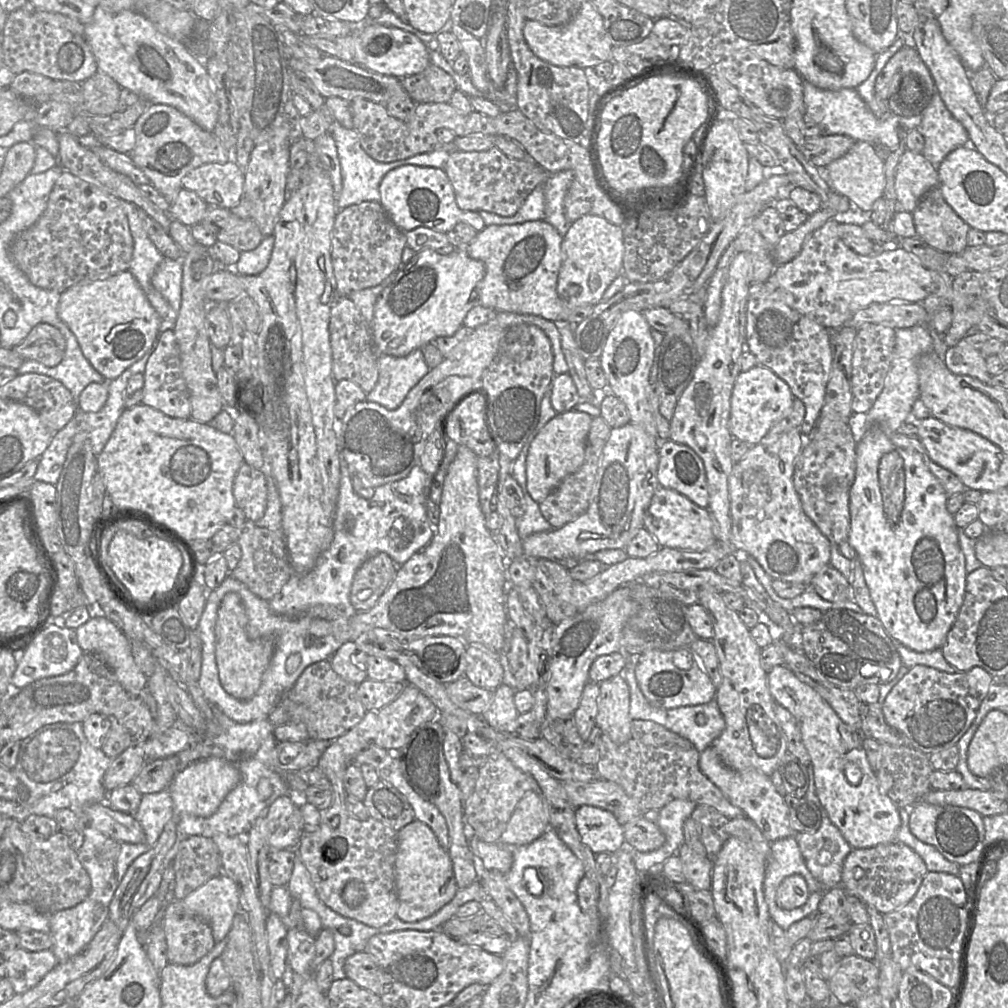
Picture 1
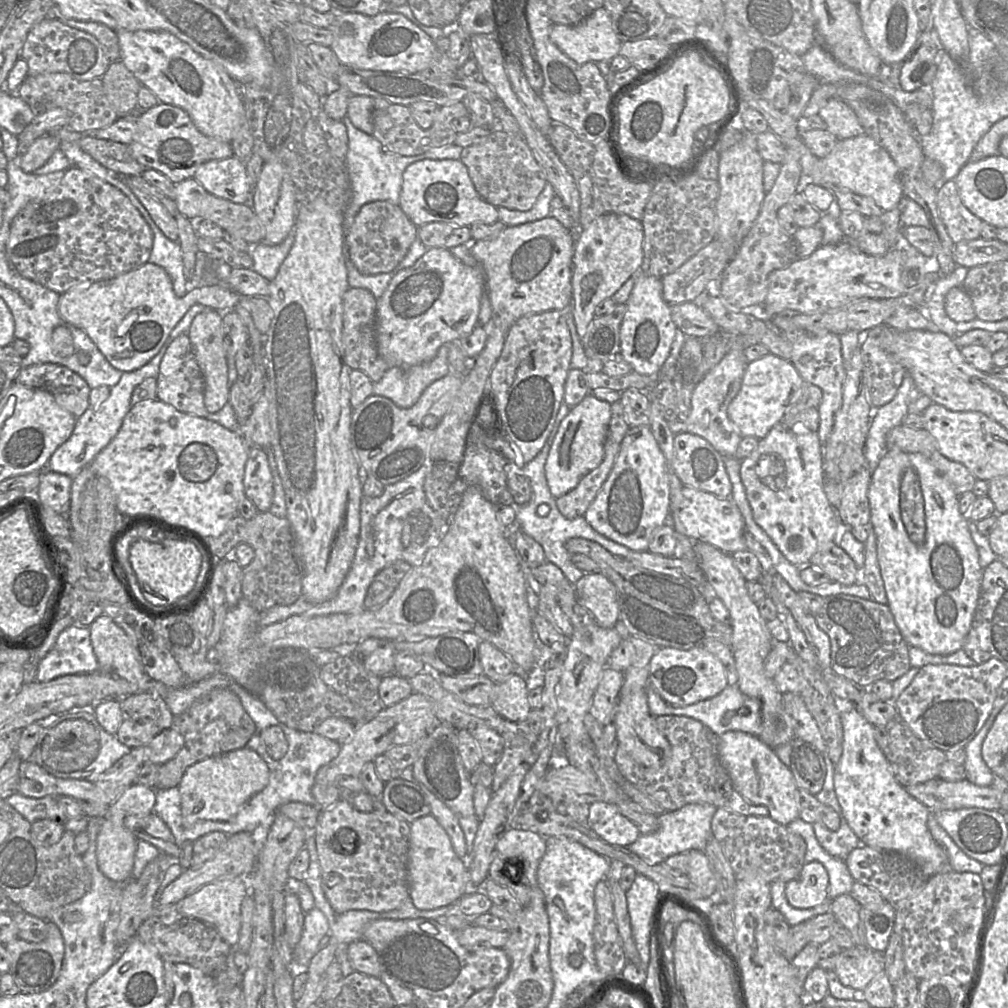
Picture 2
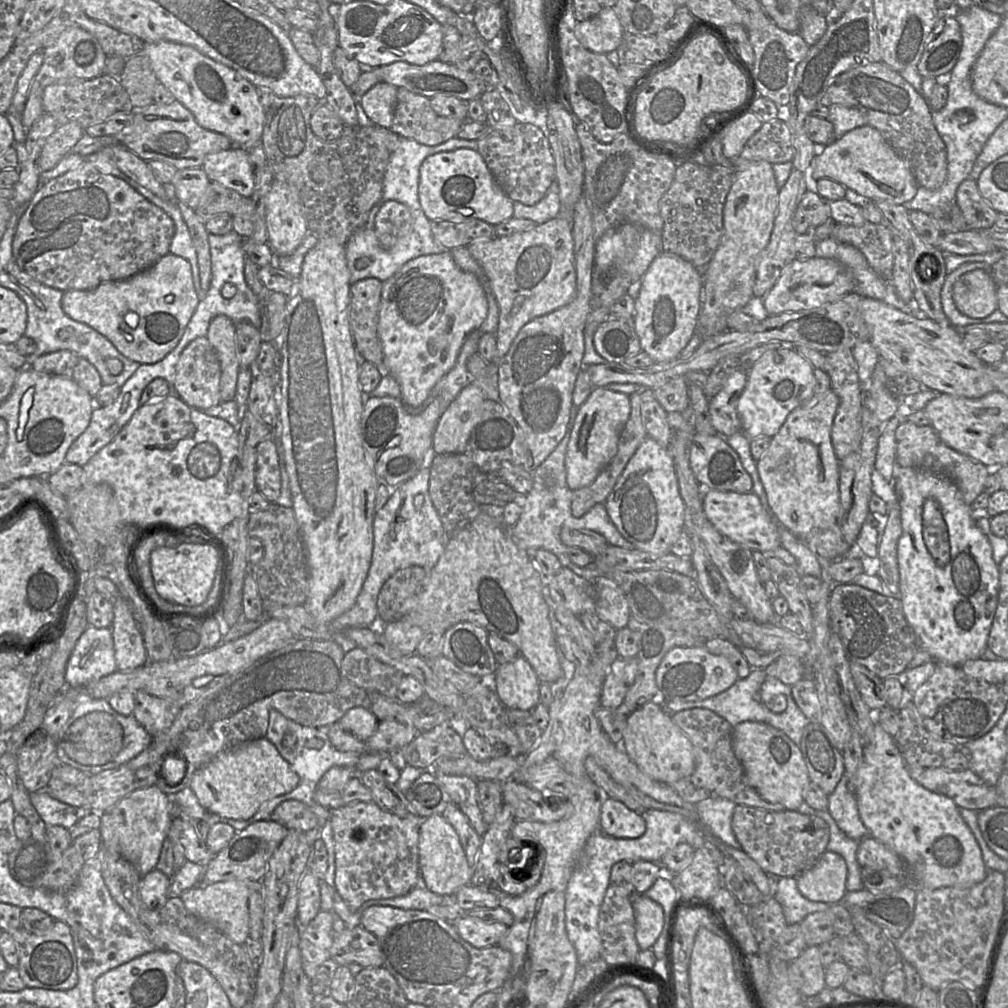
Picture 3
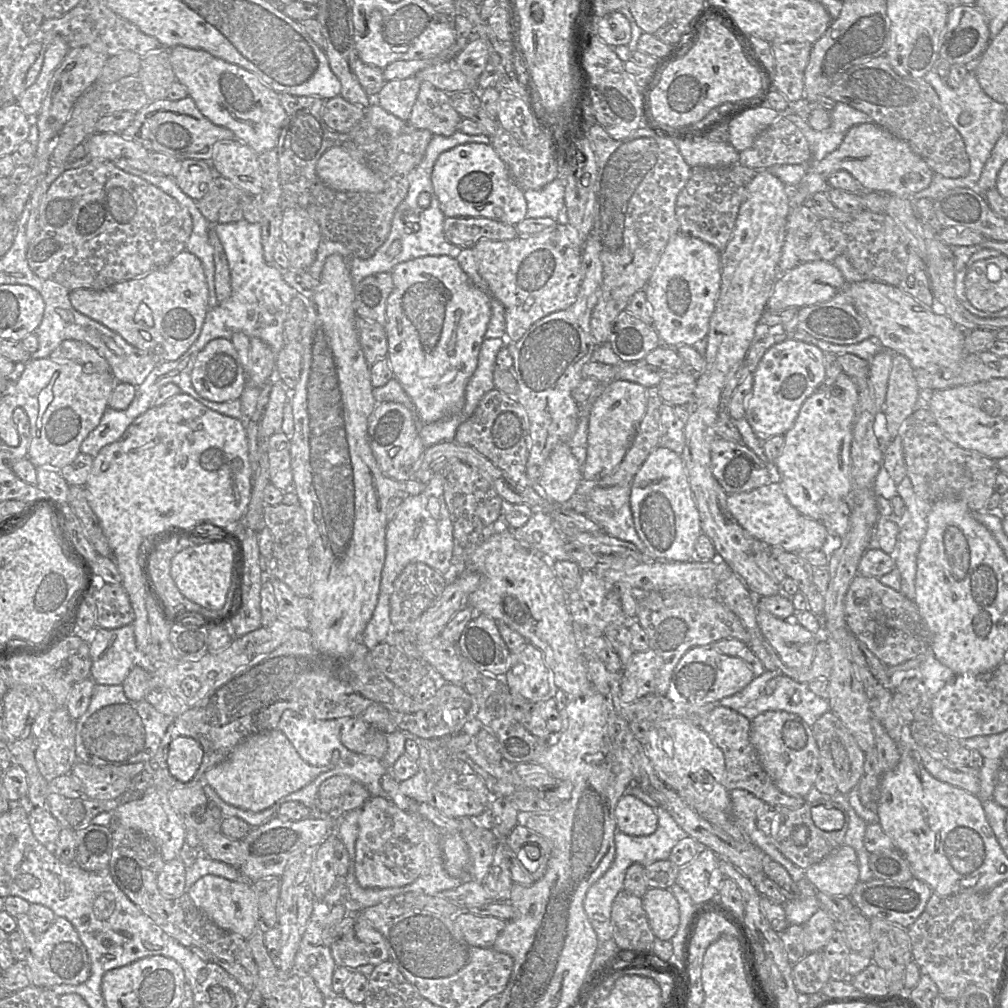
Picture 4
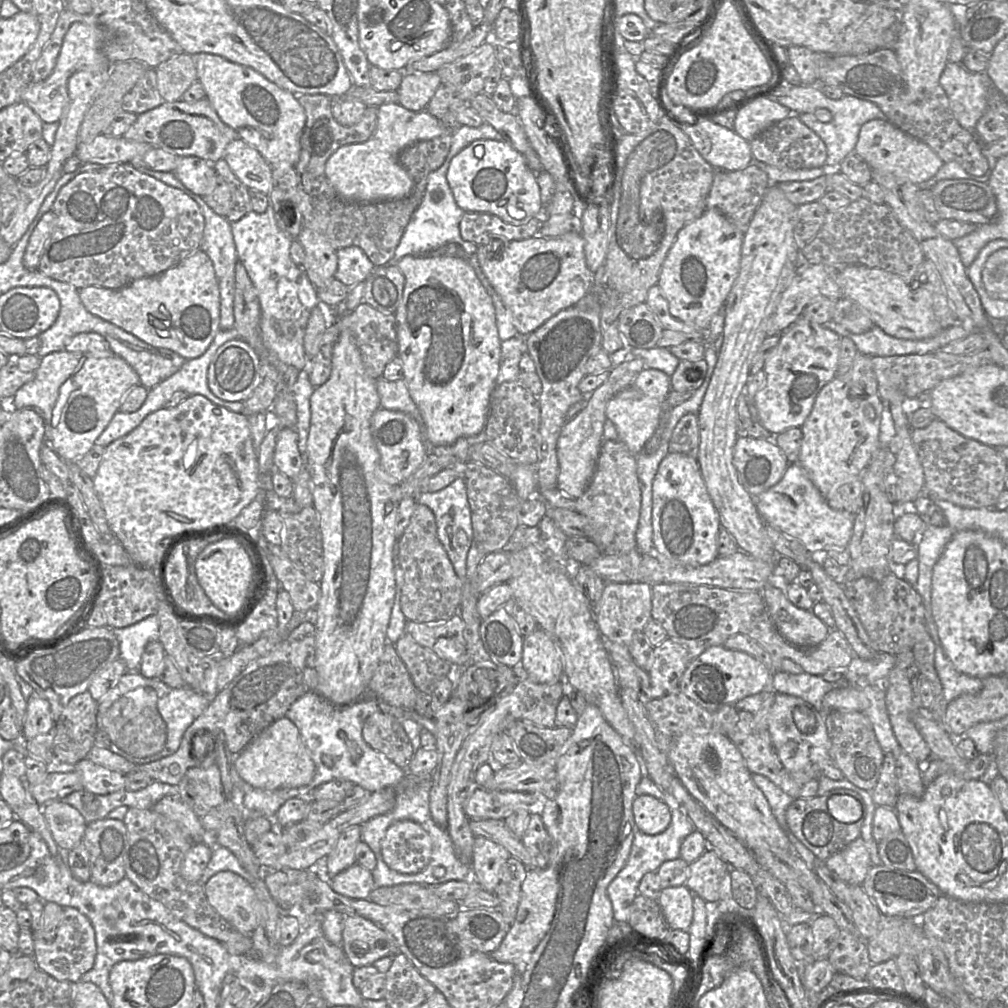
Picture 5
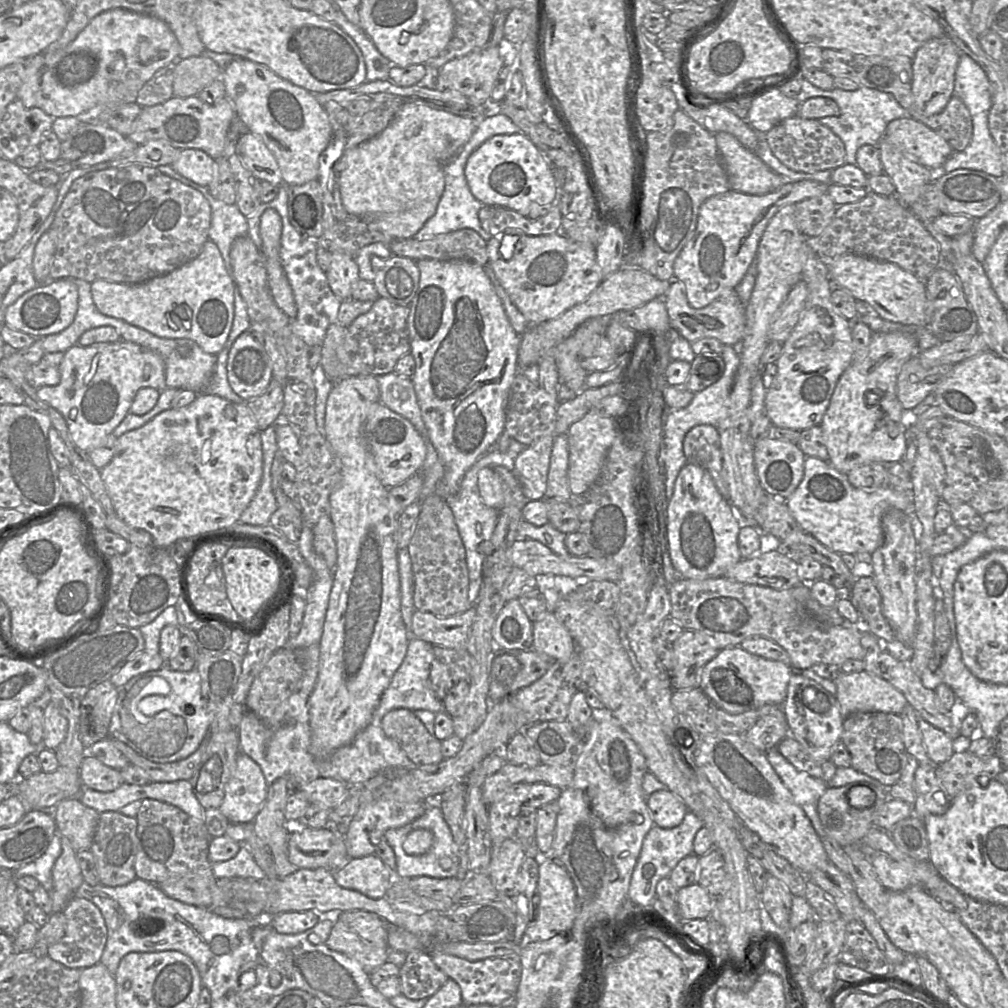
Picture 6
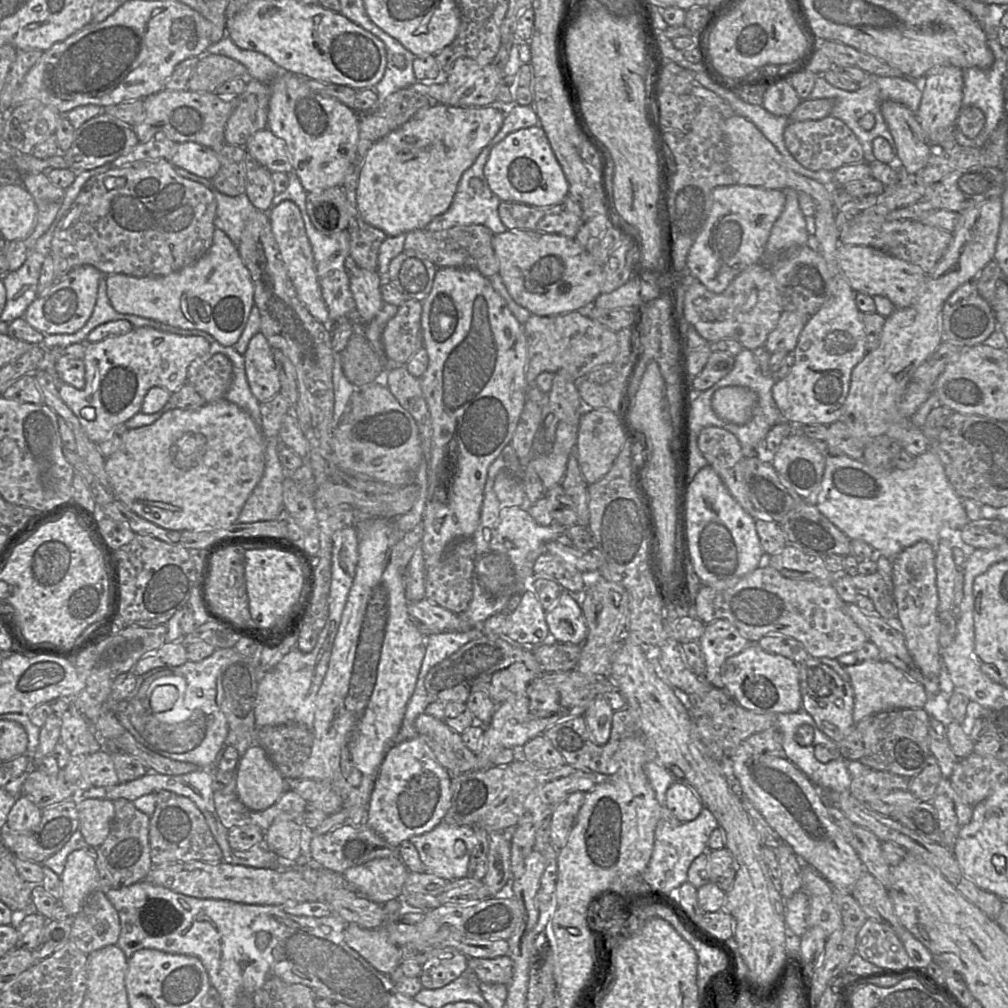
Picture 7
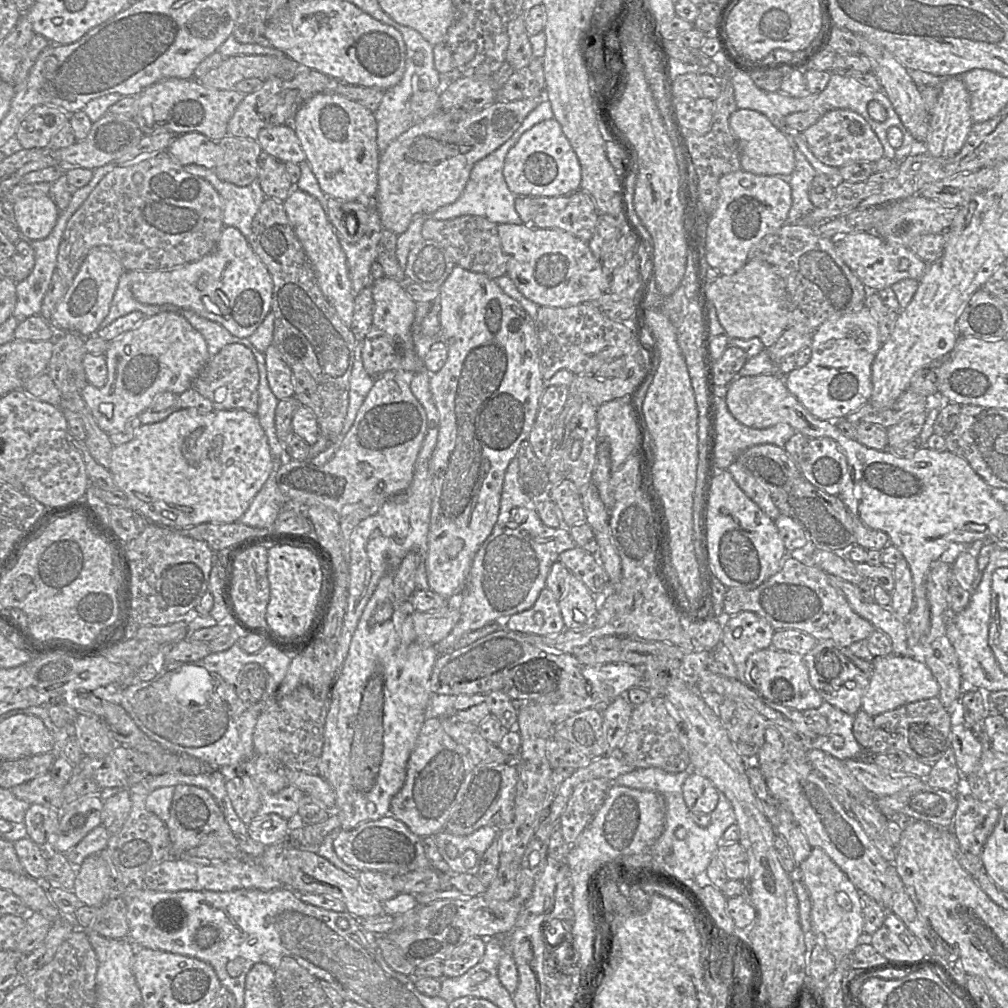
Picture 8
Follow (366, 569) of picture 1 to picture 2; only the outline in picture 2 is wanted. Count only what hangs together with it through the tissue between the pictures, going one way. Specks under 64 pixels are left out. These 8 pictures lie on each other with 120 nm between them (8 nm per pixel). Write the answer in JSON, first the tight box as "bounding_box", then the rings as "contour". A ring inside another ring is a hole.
{"bounding_box":[364,561,411,608],"contour":[[[396,561],[378,572],[367,590],[364,607],[380,608],[392,596],[411,567],[411,564],[405,561]]]}

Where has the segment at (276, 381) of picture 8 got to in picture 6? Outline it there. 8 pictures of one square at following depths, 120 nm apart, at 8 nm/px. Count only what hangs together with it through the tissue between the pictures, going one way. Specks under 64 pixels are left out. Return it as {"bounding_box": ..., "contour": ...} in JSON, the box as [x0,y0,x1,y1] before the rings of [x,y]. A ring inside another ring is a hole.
{"bounding_box":[226,331,273,403],"contour":[[[249,331],[232,344],[226,369],[231,389],[245,403],[260,396],[273,378],[269,356]]]}

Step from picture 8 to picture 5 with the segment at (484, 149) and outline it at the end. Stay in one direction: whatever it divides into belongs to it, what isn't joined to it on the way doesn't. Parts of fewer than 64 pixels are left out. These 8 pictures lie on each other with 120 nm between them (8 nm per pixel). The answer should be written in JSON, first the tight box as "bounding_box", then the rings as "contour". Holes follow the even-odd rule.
{"bounding_box":[325,103,454,203],"contour":[[[398,103],[378,107],[376,129],[363,143],[345,145],[334,152],[325,165],[325,175],[336,194],[348,201],[372,203],[403,199],[411,194],[414,182],[399,163],[399,154],[407,146],[431,140],[454,129],[446,127],[425,110],[410,111]]]}

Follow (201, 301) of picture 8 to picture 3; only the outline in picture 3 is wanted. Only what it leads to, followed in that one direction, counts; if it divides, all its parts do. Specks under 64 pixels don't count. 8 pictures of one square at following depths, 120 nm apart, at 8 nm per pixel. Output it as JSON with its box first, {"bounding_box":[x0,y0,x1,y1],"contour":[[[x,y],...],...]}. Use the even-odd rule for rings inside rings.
{"bounding_box":[61,253,199,364],"contour":[[[169,253],[148,269],[125,280],[108,281],[91,290],[66,291],[61,305],[70,318],[98,331],[128,359],[140,364],[154,364],[177,346],[199,301],[190,262]]]}

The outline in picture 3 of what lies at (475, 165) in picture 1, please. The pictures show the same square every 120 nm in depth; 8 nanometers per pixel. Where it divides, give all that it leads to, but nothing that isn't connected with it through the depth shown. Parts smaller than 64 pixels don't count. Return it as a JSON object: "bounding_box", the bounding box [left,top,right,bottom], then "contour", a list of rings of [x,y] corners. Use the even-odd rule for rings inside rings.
{"bounding_box":[477,123,556,206],"contour":[[[517,123],[513,137],[508,140],[496,130],[488,132],[478,140],[477,149],[485,160],[495,181],[514,202],[531,206],[539,202],[556,178],[555,160],[547,135],[531,123]]]}

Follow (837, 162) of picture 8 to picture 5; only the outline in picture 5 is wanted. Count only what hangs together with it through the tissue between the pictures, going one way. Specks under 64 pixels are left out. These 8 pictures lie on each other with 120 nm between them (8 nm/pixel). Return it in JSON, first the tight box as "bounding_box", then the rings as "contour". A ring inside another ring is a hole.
{"bounding_box":[750,117,827,170],"contour":[[[798,117],[780,120],[750,141],[752,158],[782,170],[811,169],[824,166],[827,150],[822,139]]]}

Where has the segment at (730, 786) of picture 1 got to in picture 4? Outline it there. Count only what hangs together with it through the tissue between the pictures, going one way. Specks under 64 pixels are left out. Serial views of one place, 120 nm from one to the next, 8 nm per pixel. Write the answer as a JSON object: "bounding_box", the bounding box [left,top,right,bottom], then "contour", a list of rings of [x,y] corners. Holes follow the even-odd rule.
{"bounding_box":[750,711,819,797],"contour":[[[766,711],[751,720],[750,741],[775,785],[790,796],[804,797],[813,787],[819,769],[819,752],[811,726],[786,711]]]}

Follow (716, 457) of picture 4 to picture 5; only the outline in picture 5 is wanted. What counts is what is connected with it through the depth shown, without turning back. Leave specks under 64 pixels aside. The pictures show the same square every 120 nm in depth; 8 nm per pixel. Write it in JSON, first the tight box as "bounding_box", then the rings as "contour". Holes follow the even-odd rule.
{"bounding_box":[733,437,790,496],"contour":[[[738,437],[733,464],[742,486],[757,496],[782,479],[790,462],[774,440]]]}

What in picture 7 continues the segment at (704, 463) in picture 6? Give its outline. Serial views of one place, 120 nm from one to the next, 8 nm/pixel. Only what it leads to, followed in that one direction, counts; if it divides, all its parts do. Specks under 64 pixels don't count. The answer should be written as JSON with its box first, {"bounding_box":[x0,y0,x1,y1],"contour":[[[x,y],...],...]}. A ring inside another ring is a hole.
{"bounding_box":[697,426,769,521],"contour":[[[709,426],[701,430],[697,446],[707,465],[716,471],[735,500],[755,519],[768,521],[769,515],[755,508],[747,494],[746,483],[736,475],[736,465],[744,456],[738,438],[728,430]]]}

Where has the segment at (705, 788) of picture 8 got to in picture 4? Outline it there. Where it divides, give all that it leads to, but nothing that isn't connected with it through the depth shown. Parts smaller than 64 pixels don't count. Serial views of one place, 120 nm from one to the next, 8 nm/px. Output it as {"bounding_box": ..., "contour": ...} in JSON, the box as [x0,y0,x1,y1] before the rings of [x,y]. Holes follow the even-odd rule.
{"bounding_box":[615,794,658,836],"contour":[[[625,794],[619,799],[615,818],[618,831],[631,836],[650,835],[658,826],[654,808],[631,794]]]}

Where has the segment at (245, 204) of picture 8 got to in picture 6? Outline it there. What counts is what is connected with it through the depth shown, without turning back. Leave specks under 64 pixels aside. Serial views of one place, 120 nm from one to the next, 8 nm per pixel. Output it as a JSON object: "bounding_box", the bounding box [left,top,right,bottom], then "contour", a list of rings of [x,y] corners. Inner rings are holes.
{"bounding_box":[157,165,247,271],"contour":[[[172,165],[157,168],[166,176],[199,191],[207,199],[211,207],[209,240],[216,244],[226,267],[231,271],[230,250],[237,238],[247,235],[247,217],[239,211],[236,204],[227,205],[213,198],[208,187],[200,186],[181,176],[172,168]]]}

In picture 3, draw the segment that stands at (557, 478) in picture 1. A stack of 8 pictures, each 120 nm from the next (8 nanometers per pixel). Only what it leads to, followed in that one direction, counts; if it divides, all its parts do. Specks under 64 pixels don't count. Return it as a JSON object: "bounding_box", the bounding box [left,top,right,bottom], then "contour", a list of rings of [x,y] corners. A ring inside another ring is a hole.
{"bounding_box":[565,387,631,491],"contour":[[[595,387],[578,407],[565,456],[566,482],[573,491],[590,484],[617,453],[621,432],[631,413],[630,396]]]}

